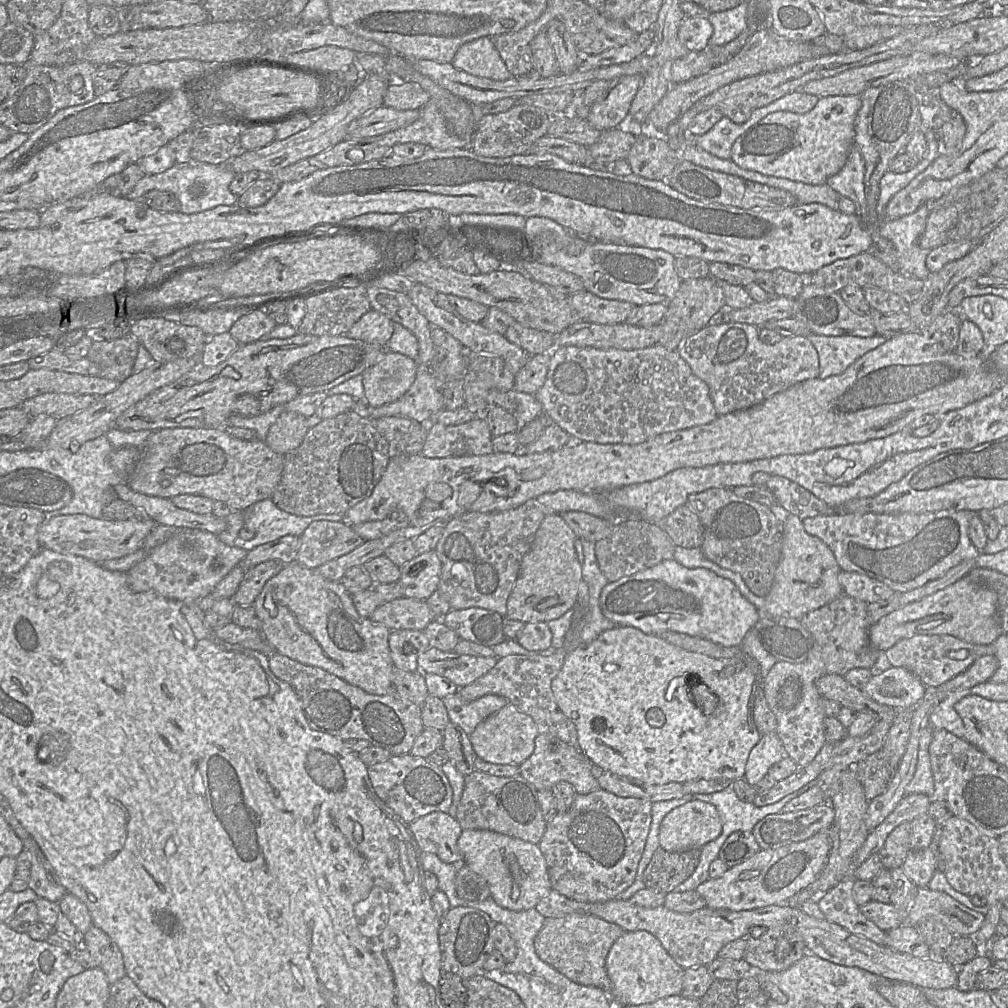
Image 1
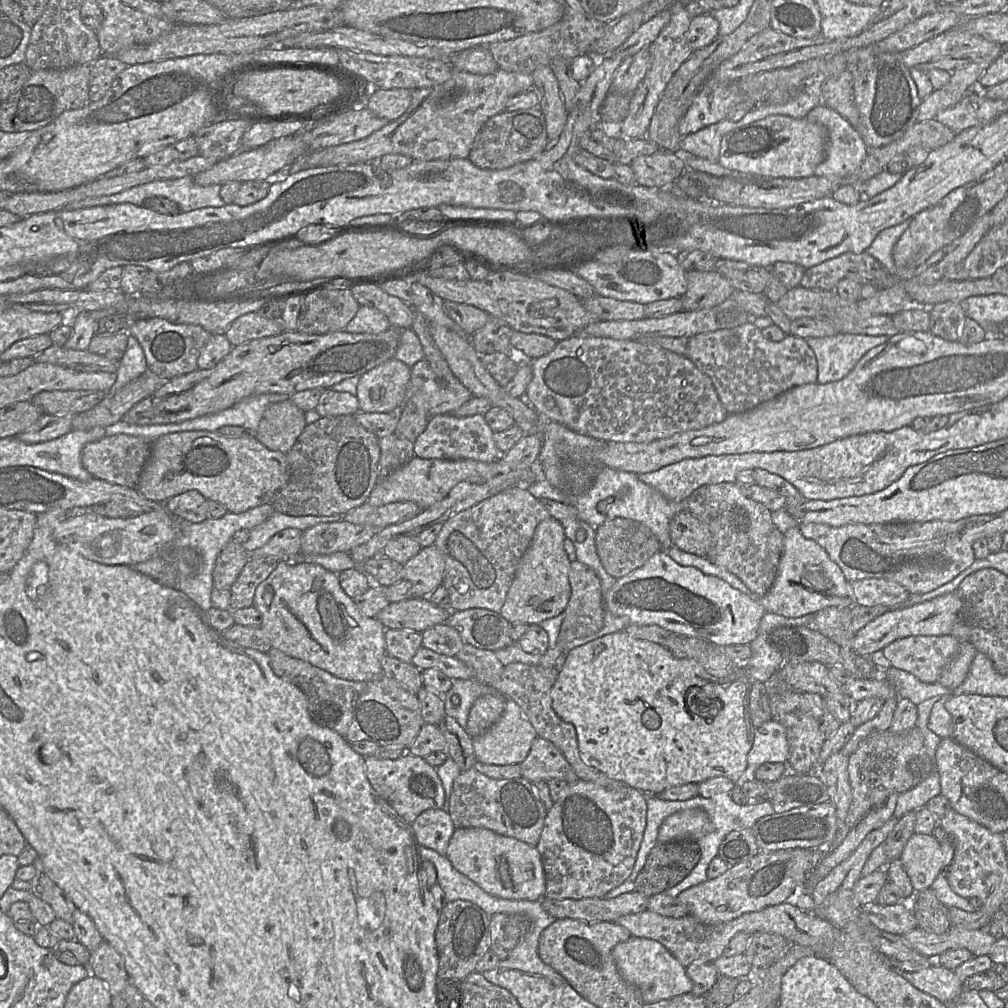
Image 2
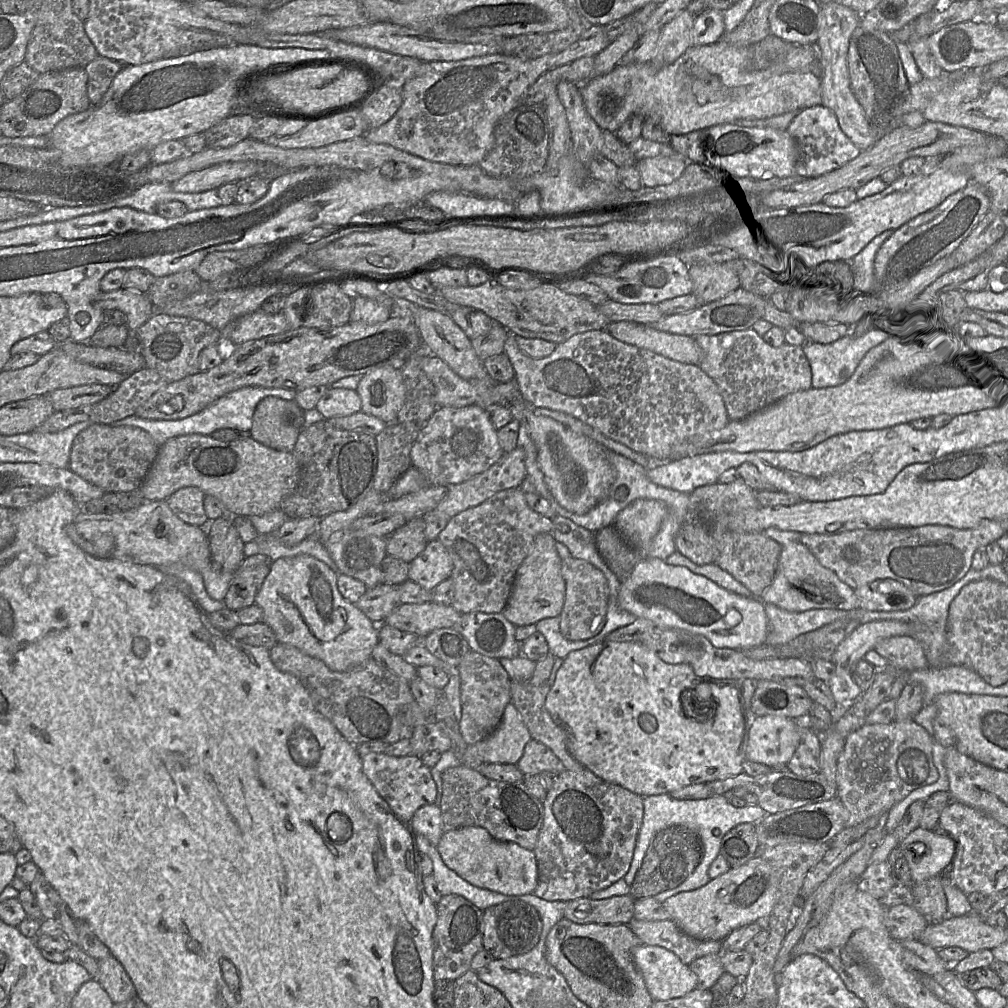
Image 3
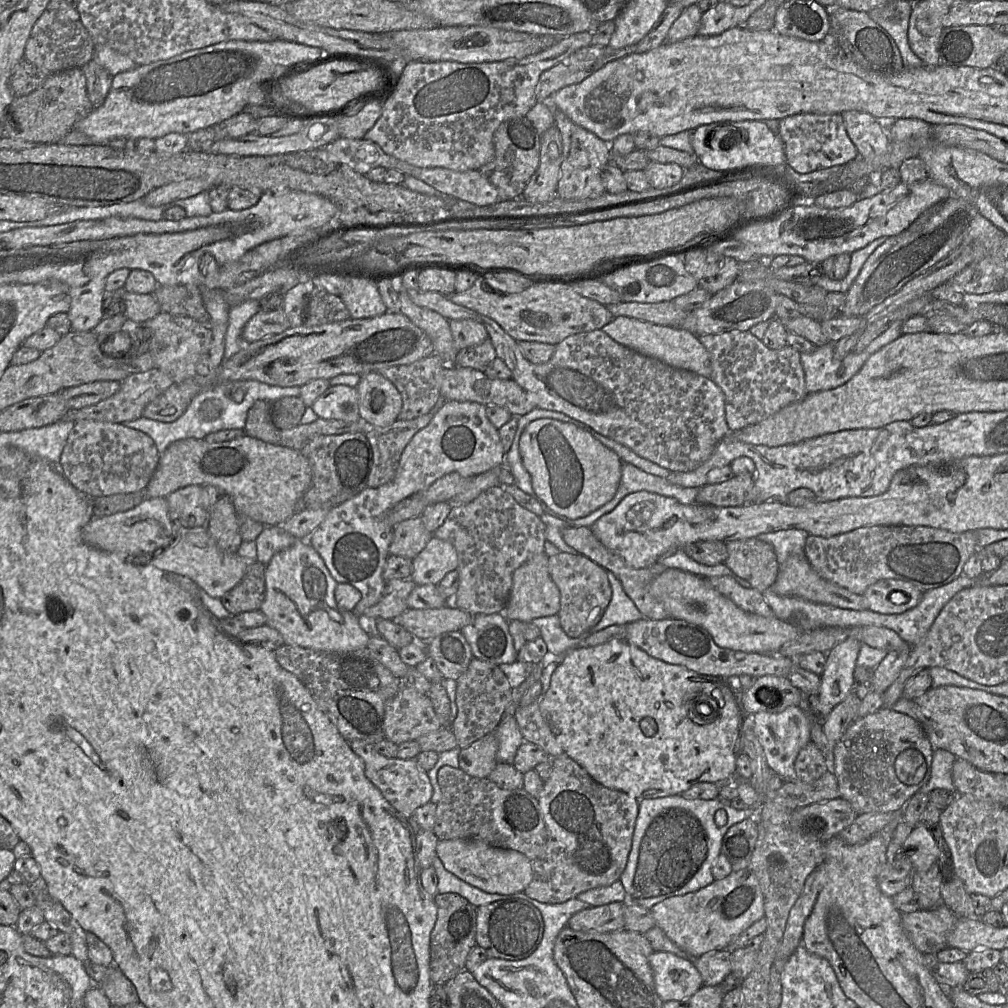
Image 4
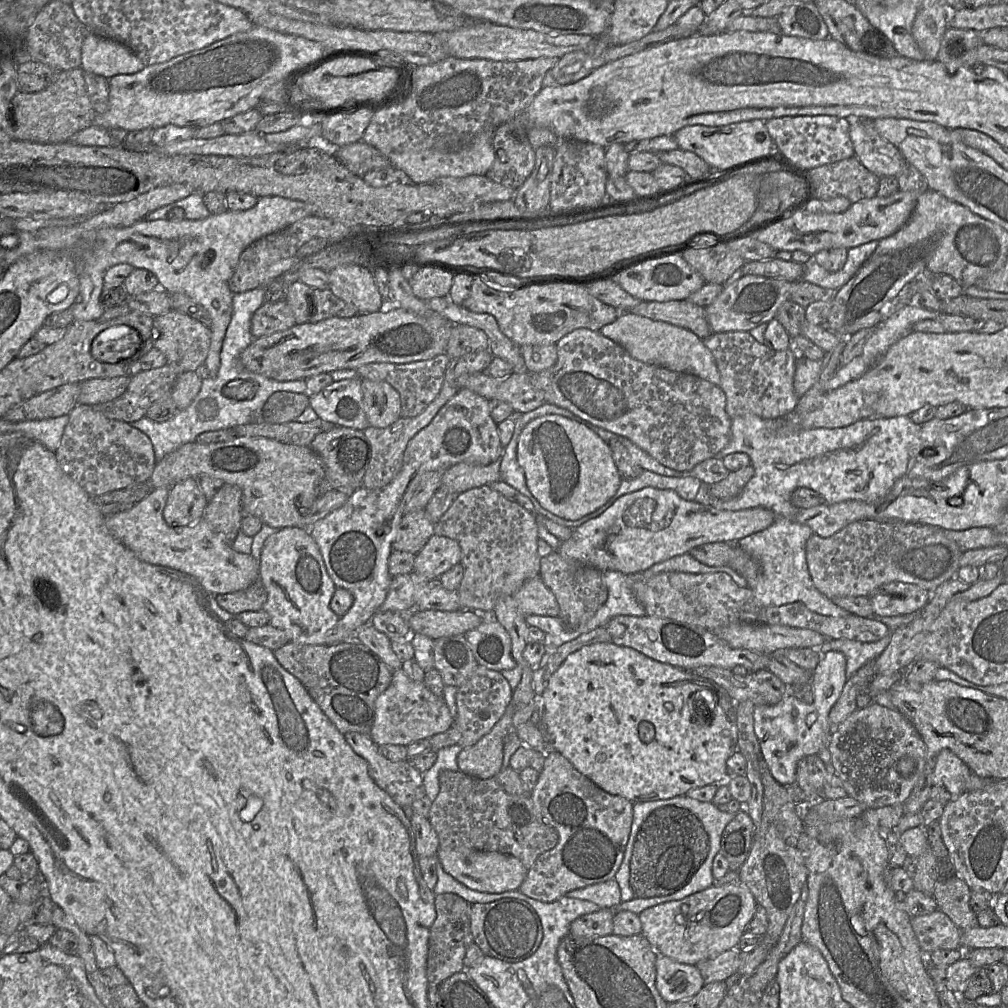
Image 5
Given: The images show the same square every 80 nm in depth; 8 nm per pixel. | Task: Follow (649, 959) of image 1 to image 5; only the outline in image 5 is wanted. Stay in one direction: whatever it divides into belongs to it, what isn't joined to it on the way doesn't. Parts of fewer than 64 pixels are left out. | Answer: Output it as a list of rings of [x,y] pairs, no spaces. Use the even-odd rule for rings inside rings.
[[[657,955],[656,988],[667,1004],[693,997],[704,984],[695,966]]]

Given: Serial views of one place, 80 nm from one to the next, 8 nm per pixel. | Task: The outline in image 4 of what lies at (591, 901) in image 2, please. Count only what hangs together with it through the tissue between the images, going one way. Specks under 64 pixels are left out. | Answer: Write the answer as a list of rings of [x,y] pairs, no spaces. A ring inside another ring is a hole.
[[[612,902],[575,913],[567,926],[574,931],[608,933],[624,928],[624,903]]]

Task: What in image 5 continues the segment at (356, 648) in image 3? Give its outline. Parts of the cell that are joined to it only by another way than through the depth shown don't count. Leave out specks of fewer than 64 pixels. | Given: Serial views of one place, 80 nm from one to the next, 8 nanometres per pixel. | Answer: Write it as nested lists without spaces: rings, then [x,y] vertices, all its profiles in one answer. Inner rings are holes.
[[[292,527],[276,530],[265,540],[258,563],[259,579],[267,594],[262,610],[269,617],[268,623],[283,630],[289,642],[326,645],[327,633],[340,618],[329,607],[336,587],[309,530]]]

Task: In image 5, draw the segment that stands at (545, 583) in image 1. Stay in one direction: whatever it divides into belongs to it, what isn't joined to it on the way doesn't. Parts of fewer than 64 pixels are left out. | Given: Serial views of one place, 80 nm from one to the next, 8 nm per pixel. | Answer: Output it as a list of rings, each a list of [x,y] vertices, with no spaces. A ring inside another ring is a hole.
[[[539,575],[526,581],[513,597],[524,616],[558,617],[559,615],[560,609],[556,597]]]

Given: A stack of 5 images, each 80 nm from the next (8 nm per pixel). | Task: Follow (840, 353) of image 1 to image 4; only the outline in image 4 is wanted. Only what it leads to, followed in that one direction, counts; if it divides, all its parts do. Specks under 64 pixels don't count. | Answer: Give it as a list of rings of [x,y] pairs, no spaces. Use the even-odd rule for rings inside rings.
[[[901,320],[893,322],[884,332],[874,338],[862,352],[850,352],[842,360],[834,358],[834,343],[827,343],[823,346],[816,347],[811,353],[800,353],[807,393],[812,394],[820,391],[831,390],[844,385],[860,371],[872,354],[902,335],[902,324],[903,321]]]

